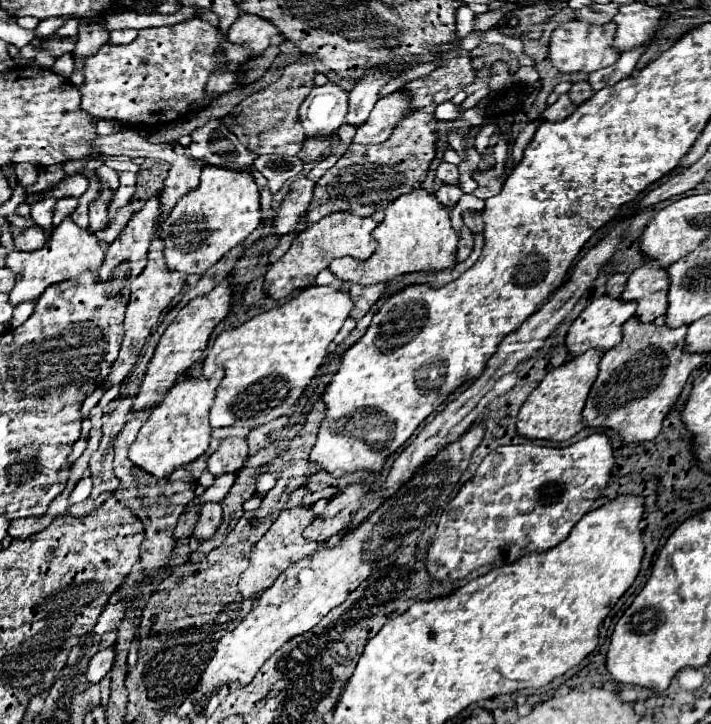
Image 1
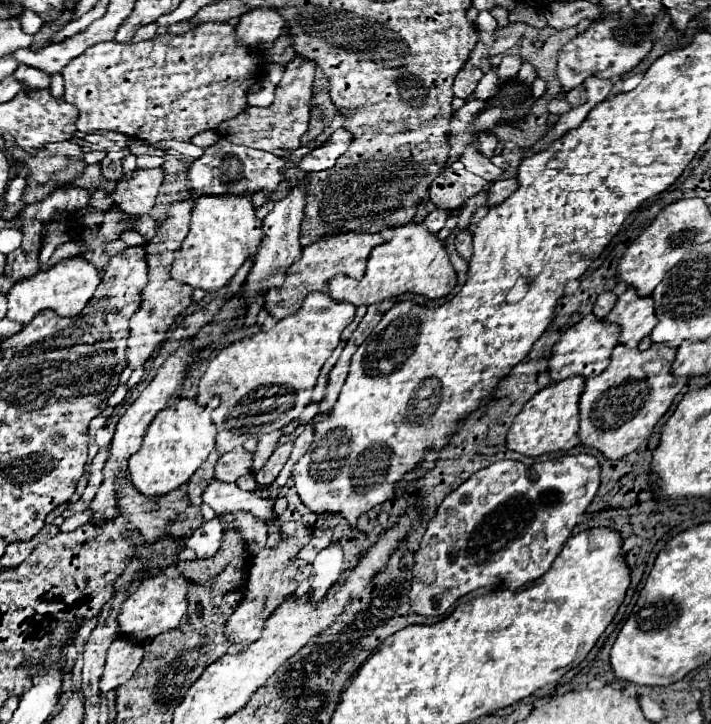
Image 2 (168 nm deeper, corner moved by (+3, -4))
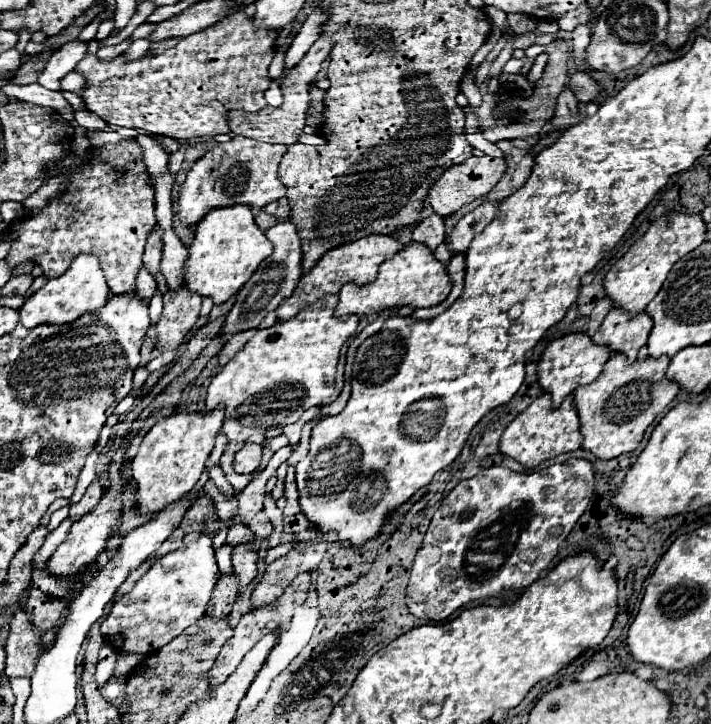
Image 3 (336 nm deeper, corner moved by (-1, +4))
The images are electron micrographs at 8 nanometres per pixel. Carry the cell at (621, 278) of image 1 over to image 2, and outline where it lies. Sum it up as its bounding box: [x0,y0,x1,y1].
[593,291,617,319]

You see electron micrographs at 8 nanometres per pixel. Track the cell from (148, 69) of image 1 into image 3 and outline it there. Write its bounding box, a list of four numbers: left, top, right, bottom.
[75,11,277,141]

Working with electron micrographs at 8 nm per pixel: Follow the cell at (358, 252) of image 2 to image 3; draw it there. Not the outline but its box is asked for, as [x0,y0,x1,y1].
[277,235,401,321]

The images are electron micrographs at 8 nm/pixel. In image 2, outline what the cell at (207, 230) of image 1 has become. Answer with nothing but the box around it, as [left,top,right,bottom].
[171,197,263,291]

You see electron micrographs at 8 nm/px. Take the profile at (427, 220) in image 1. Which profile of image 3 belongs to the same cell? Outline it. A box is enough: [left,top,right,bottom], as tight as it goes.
[335,241,453,317]

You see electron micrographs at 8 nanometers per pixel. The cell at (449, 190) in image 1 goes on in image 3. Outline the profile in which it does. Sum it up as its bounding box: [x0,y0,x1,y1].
[413,213,445,249]

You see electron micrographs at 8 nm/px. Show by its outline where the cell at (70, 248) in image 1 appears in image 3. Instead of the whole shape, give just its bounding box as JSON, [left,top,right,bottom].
[19,255,109,329]

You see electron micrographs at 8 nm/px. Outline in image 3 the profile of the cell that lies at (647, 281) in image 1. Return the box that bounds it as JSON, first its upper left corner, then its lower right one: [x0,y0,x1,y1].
[591,307,653,361]

